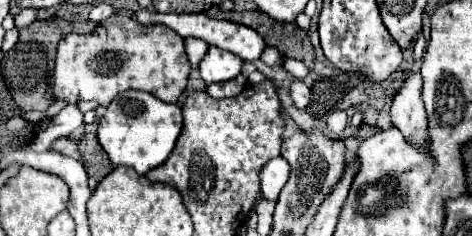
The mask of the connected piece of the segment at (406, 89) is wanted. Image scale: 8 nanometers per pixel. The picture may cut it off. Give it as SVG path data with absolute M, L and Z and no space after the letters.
M419 71L411 73L411 77L407 77L401 83L391 105L393 125L405 137L409 137L413 145L427 143L427 115L421 99L421 87L423 87L421 73Z

